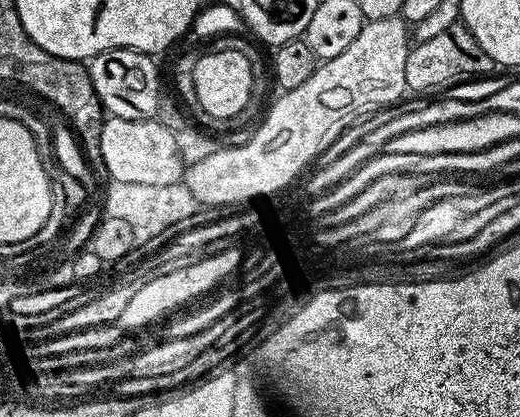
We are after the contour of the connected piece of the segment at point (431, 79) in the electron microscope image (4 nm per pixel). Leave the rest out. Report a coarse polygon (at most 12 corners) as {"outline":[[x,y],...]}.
{"outline":[[457,22],[415,43],[407,91],[446,87],[496,70],[477,37]]}

